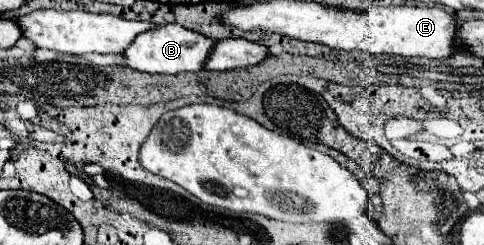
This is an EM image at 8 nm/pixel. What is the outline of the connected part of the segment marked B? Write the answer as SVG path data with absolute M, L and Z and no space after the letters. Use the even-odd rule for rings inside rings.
M162 25L136 35L130 47L122 53L122 57L126 59L124 65L128 65L134 71L176 75L184 71L200 71L204 67L204 57L208 57L208 53L212 51L212 45L212 39L206 39L196 31L184 29L180 25Z

